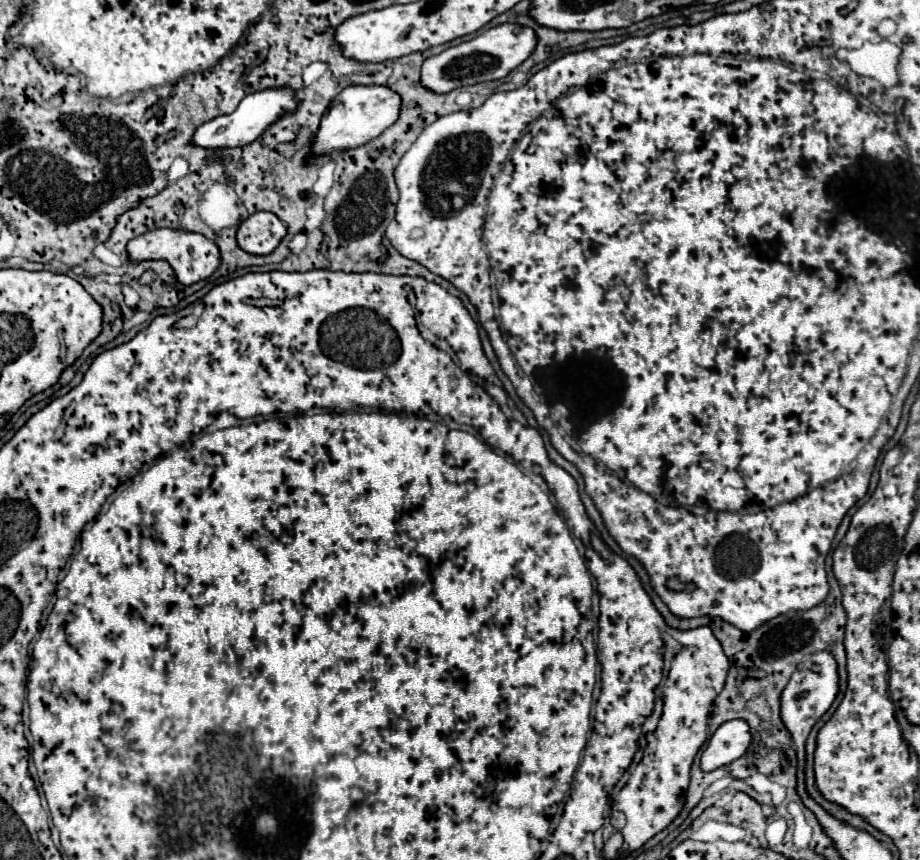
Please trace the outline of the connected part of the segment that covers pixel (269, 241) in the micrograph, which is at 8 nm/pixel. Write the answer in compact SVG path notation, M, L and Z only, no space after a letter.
M255 212L237 228L237 244L249 254L271 254L287 234L285 224L271 212Z

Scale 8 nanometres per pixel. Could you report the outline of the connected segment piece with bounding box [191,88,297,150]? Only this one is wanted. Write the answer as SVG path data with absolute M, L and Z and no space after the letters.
M275 88L275 90L263 90L263 92L255 92L255 94L247 94L241 104L237 106L235 112L225 114L225 116L217 116L205 124L201 124L193 138L191 144L205 148L205 150L215 150L215 148L237 148L237 146L247 146L251 144L255 138L259 138L265 128L269 124L273 124L281 114L293 112L297 108L295 102L295 92L291 88Z

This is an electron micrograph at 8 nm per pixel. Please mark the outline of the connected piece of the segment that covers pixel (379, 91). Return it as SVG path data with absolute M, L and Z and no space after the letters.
M347 86L333 102L331 108L323 114L319 130L311 142L313 156L329 156L333 152L345 152L351 148L365 146L387 130L395 120L401 106L401 98L381 86Z

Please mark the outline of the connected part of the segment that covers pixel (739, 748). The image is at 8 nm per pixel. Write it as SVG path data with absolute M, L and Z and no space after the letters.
M729 720L721 724L715 734L711 736L707 748L701 754L701 768L705 772L731 764L733 760L741 758L751 744L751 732L747 722L743 720Z

